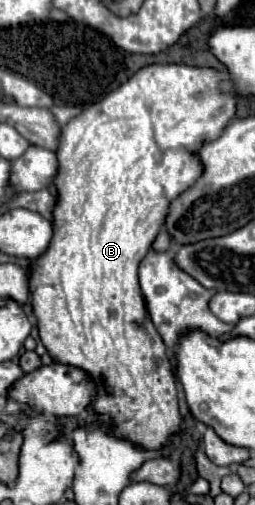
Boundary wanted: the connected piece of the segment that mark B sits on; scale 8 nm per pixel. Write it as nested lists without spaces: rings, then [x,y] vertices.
[[[155,63],[155,65],[147,65],[147,67],[139,69],[127,83],[123,83],[121,87],[111,91],[103,101],[87,105],[77,117],[73,117],[67,125],[63,125],[61,133],[59,133],[59,141],[57,141],[57,149],[55,149],[59,169],[57,169],[57,175],[53,181],[53,185],[57,187],[57,199],[55,199],[55,207],[51,213],[53,215],[53,237],[51,237],[47,251],[31,263],[31,267],[33,267],[33,273],[29,277],[31,293],[33,293],[31,309],[33,309],[33,315],[37,317],[37,329],[39,329],[41,343],[45,345],[51,359],[57,363],[73,365],[77,369],[87,371],[91,375],[91,379],[99,385],[97,401],[89,409],[99,415],[107,413],[109,417],[113,417],[113,423],[121,427],[121,433],[125,433],[125,439],[129,439],[133,445],[137,445],[143,451],[159,451],[161,447],[167,447],[171,443],[171,437],[181,433],[183,421],[181,421],[179,405],[177,405],[177,387],[175,387],[175,375],[171,369],[171,359],[167,355],[167,347],[165,347],[161,335],[157,333],[157,329],[145,309],[145,299],[141,295],[139,281],[137,281],[137,267],[139,267],[141,259],[149,253],[149,247],[165,221],[165,213],[169,211],[169,201],[173,197],[181,195],[201,175],[201,163],[197,161],[197,157],[193,157],[193,153],[201,147],[201,143],[213,141],[221,135],[221,129],[235,115],[235,103],[237,103],[237,99],[233,95],[233,85],[225,73],[217,73],[217,71],[211,71],[205,67]]]

